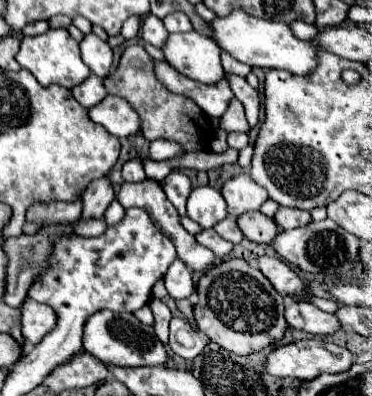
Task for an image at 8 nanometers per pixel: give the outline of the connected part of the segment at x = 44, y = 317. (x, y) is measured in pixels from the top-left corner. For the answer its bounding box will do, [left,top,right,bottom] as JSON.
[22,298,56,344]

